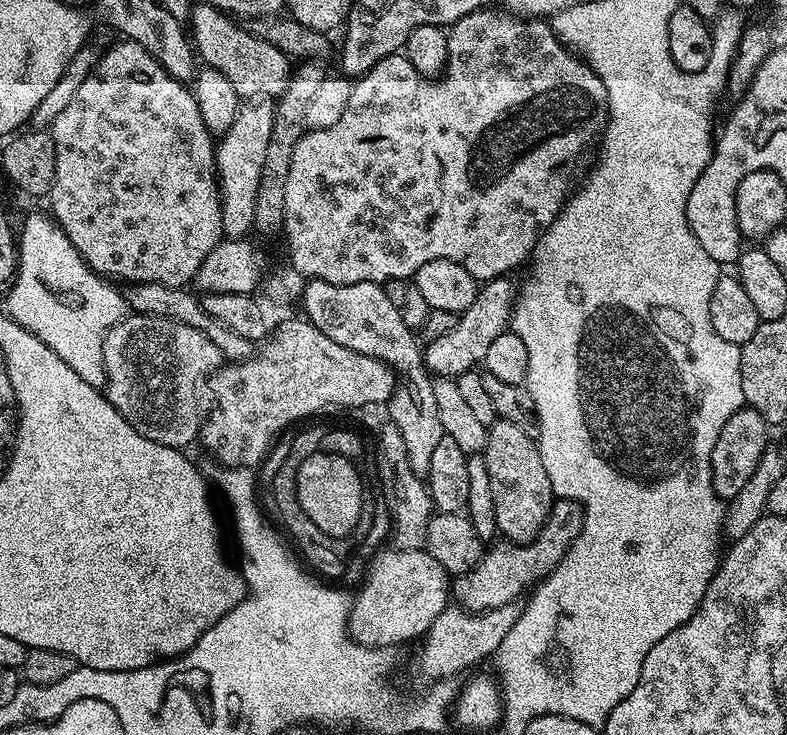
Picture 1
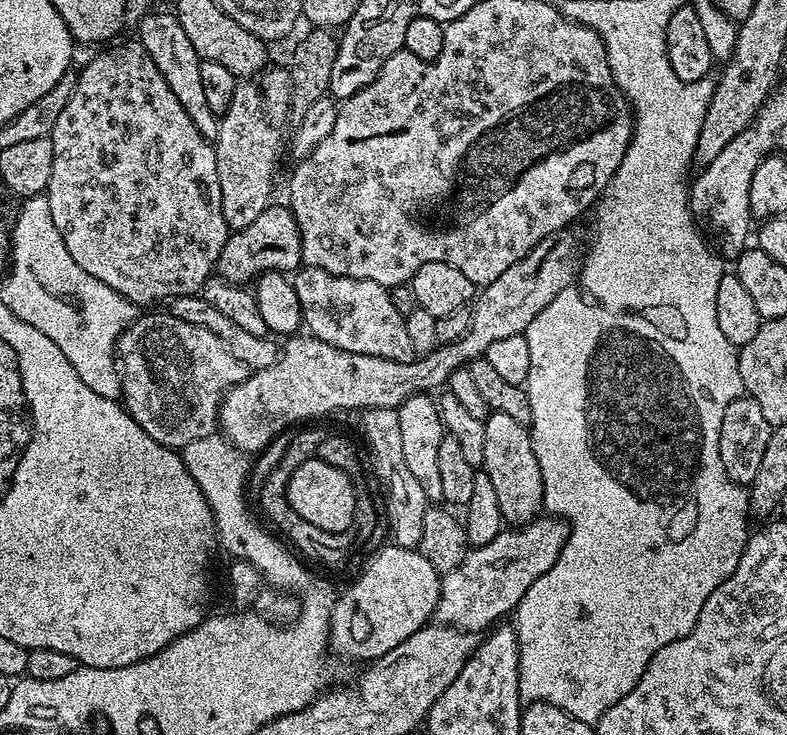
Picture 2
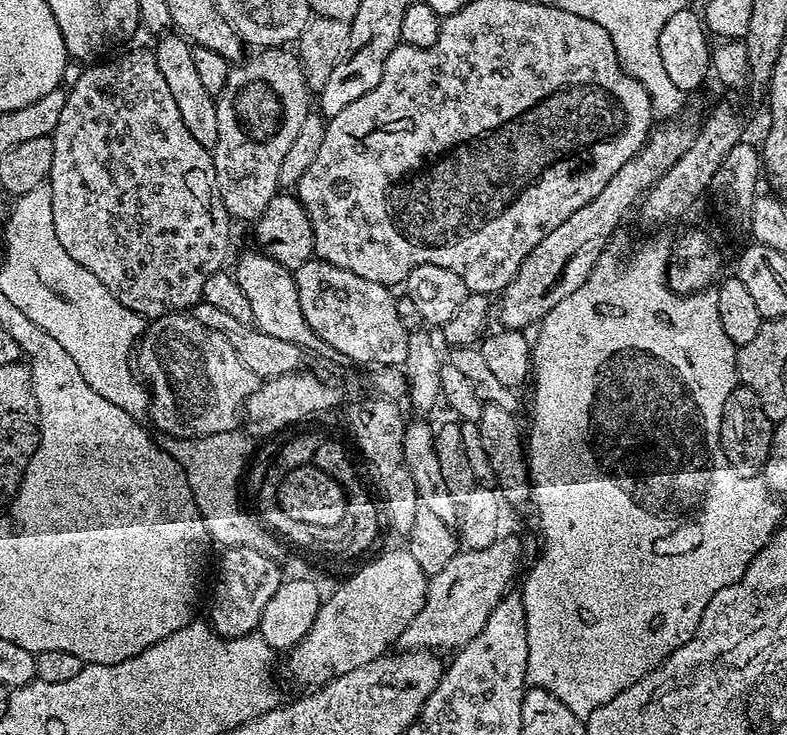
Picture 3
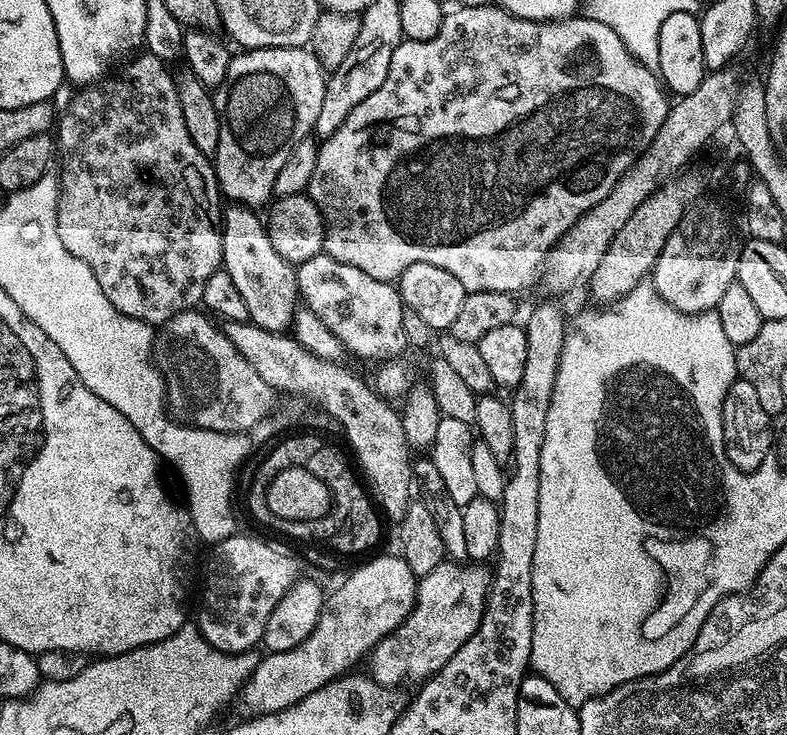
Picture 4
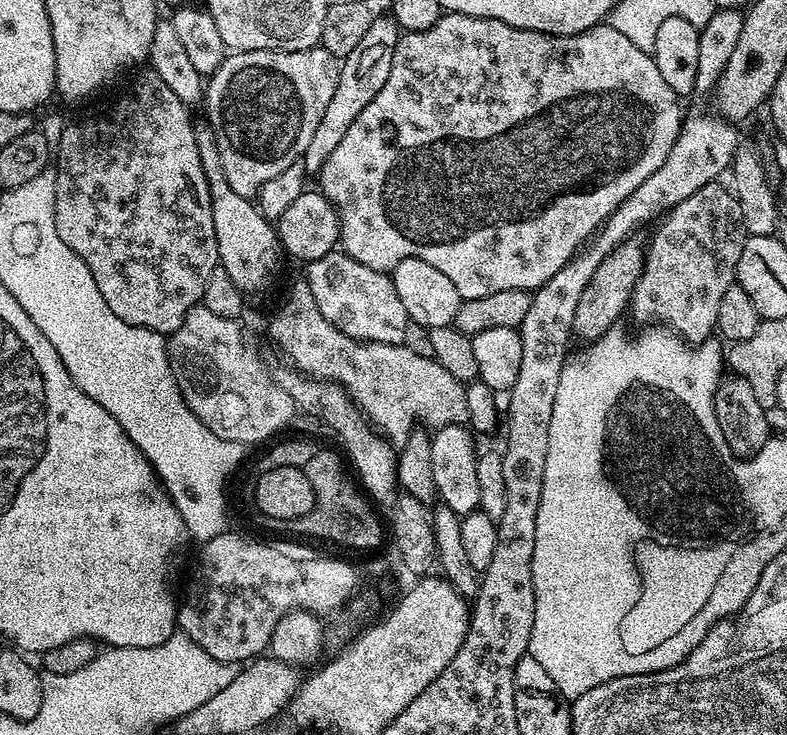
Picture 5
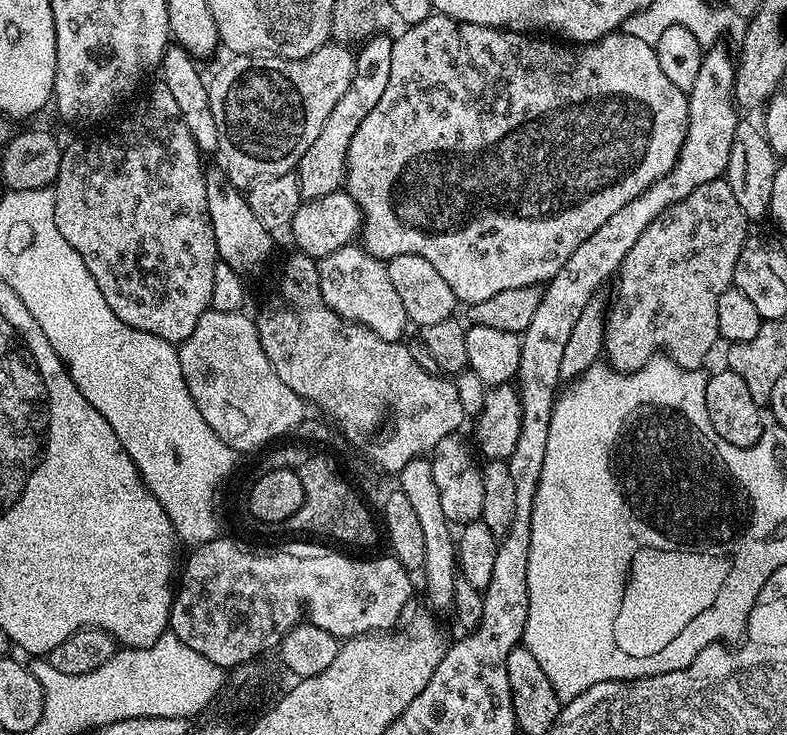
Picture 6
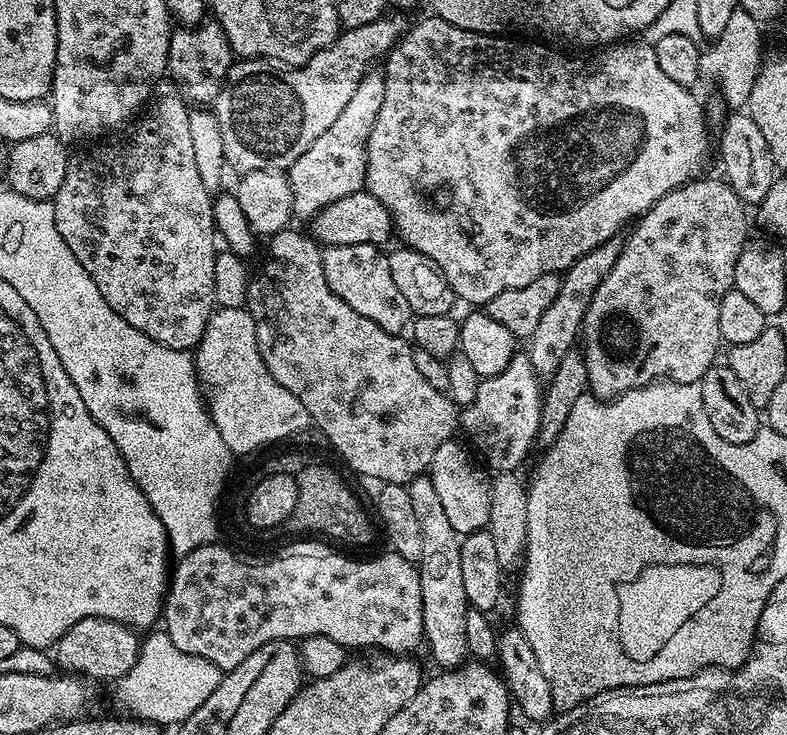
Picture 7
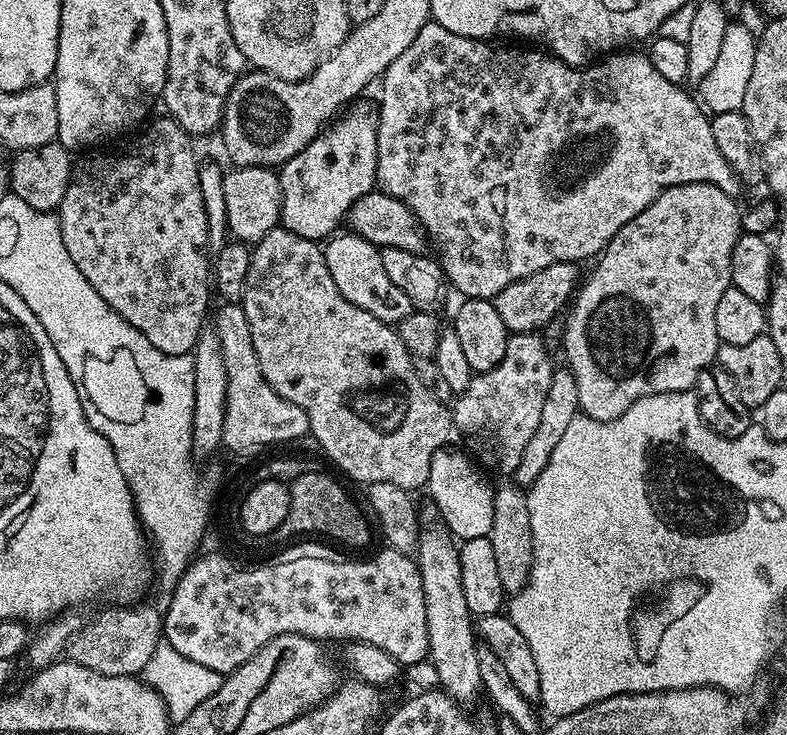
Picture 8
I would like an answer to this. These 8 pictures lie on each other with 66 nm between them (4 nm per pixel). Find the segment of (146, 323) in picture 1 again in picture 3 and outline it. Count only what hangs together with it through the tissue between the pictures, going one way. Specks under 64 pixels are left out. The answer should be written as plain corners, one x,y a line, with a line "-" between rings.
184,312
157,316
145,327
134,349
134,368
148,390
147,415
152,416
151,427
157,433
165,432
172,440
189,440
233,431
237,427
236,419
239,416
241,419
242,409
247,405
250,394
254,394
254,390
262,383
254,370
249,370
242,363
242,358
234,354
230,342
226,342
218,330
206,330
202,322

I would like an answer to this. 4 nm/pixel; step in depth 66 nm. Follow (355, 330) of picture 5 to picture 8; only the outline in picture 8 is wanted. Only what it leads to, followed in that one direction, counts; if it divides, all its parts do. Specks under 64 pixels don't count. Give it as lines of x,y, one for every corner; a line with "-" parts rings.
351,230
345,233
345,236
333,235
323,245
326,266
330,266
330,278
334,278
334,286
338,286
338,291
342,293
342,298
346,298
346,302
354,302
354,306
366,310
366,314
374,314
374,318
384,324
399,325
400,320
414,310
410,298
406,298
406,294
402,294
402,290
390,282
382,267
380,249

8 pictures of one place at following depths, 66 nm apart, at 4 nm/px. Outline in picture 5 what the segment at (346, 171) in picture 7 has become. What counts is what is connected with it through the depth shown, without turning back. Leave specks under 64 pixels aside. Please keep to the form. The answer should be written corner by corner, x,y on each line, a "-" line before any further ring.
381,18
366,30
362,37
362,42
350,50
350,54
343,57
340,64
340,81
334,88
334,98
330,98
330,106
326,106
326,114
322,114
322,122
318,122
318,130
314,130
314,138
310,138
310,146
306,146
302,163
304,171
308,174
319,173
324,167
326,158
334,154
338,142
342,142
342,137
346,130
354,123
354,118
374,102
374,94
386,86
386,78
390,78
390,62
394,58
394,50
398,39
398,29
395,20
391,18

